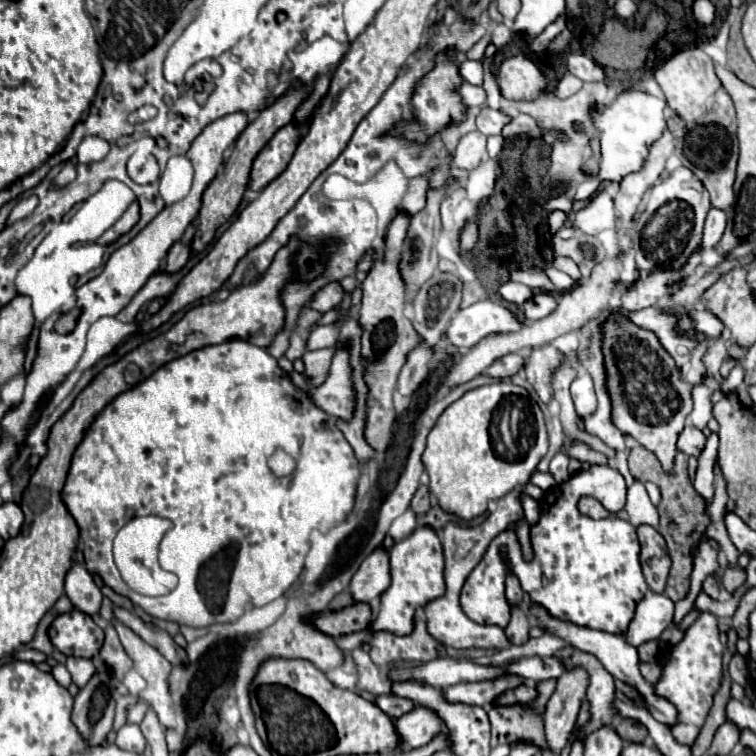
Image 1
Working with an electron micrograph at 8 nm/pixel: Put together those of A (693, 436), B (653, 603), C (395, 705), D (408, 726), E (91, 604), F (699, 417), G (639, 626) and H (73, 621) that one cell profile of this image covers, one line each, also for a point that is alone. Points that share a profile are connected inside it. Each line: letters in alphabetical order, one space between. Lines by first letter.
A
B G
C
D
E
F
H

